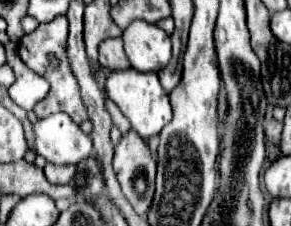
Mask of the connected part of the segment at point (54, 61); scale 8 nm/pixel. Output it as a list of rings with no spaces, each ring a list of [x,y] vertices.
[[[57,16],[53,22],[39,24],[35,32],[21,38],[19,56],[33,72],[37,72],[39,76],[49,80],[49,84],[51,84],[49,94],[33,108],[35,114],[39,118],[43,118],[43,116],[53,114],[53,112],[65,112],[67,116],[73,118],[75,124],[81,124],[81,122],[87,120],[87,110],[85,110],[85,106],[81,102],[77,80],[75,80],[75,76],[73,76],[73,72],[69,68],[67,54],[65,54],[65,44],[67,44],[67,16]]]

